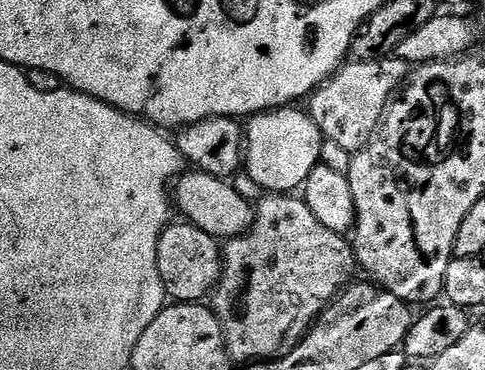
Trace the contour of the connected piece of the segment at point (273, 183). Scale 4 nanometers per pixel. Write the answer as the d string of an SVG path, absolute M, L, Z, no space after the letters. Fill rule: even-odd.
M282 105L258 111L243 131L243 167L265 193L289 193L307 181L311 169L322 162L323 136L317 123L304 110ZM297 187L297 188L293 188Z

